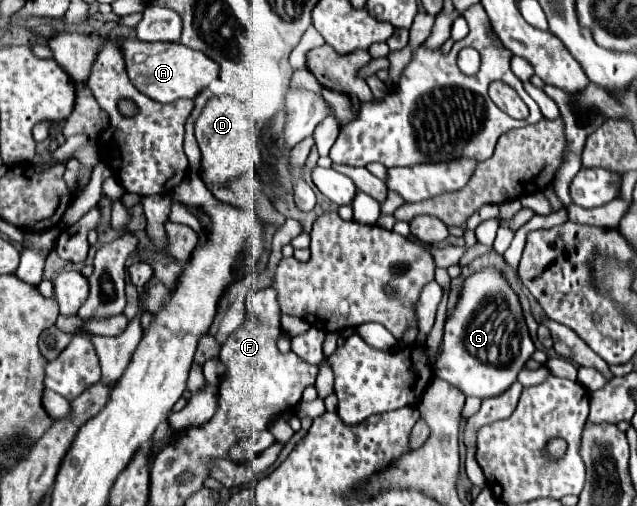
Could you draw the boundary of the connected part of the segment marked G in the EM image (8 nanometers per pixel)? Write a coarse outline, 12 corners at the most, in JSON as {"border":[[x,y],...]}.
{"border":[[499,270],[469,276],[437,376],[465,396],[511,388],[533,352]]}

